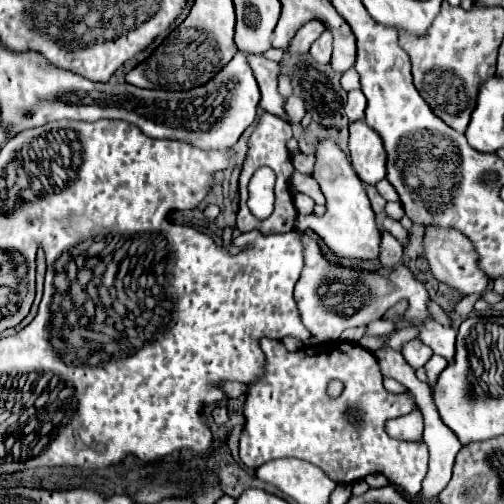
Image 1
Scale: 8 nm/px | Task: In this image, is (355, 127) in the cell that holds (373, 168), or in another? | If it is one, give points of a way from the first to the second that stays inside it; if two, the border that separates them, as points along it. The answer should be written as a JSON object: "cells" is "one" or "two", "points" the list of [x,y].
{"cells":"one","points":[[368,165]]}

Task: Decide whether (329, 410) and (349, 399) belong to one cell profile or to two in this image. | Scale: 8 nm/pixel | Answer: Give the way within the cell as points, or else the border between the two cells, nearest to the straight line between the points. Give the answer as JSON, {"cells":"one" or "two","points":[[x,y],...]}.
{"cells":"one","points":[[339,404]]}

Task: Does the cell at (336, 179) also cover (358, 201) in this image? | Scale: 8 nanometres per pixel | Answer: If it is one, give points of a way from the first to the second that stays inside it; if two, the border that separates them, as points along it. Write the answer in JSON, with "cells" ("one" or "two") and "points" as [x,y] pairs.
{"cells":"one","points":[[345,191]]}

